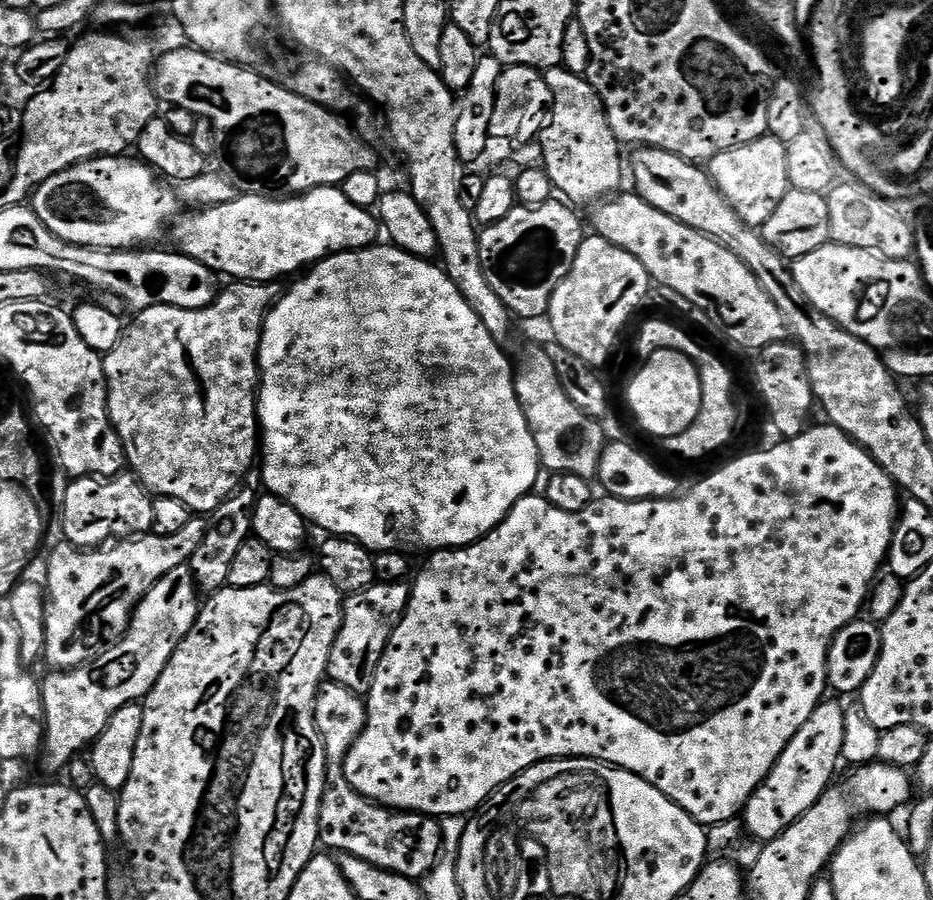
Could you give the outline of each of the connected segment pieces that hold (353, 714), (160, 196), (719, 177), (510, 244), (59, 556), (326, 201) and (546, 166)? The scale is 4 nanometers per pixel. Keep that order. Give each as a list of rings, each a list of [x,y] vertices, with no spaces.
[[[325,679],[320,686],[320,694],[316,698],[314,705],[316,709],[316,725],[320,727],[320,739],[324,741],[324,757],[326,758],[326,778],[324,779],[324,793],[322,794],[322,806],[318,810],[318,826],[320,827],[320,844],[333,853],[354,854],[356,858],[366,858],[366,862],[374,862],[374,866],[378,866],[382,870],[390,870],[394,874],[402,874],[403,876],[411,876],[413,878],[423,878],[428,875],[428,871],[436,864],[436,859],[440,856],[440,826],[439,823],[431,816],[423,816],[420,812],[397,812],[391,808],[384,807],[383,804],[376,804],[372,800],[366,799],[362,794],[358,794],[354,790],[354,786],[350,786],[350,782],[346,782],[346,774],[344,773],[344,763],[346,762],[346,754],[350,750],[350,746],[354,746],[354,742],[362,734],[362,730],[368,721],[368,706],[365,697],[361,693],[354,690],[346,690],[346,686],[342,686],[338,682]]]
[[[127,155],[96,156],[92,160],[70,166],[46,178],[46,182],[36,187],[36,191],[30,197],[30,207],[55,236],[71,244],[126,249],[139,249],[141,246],[151,245],[151,240],[177,219],[182,204],[177,193],[173,189],[171,192],[167,188],[169,185],[162,182],[161,177],[147,164],[136,158],[128,159]]]
[[[765,134],[761,140],[755,140],[742,146],[734,146],[722,154],[718,154],[712,160],[707,161],[706,171],[710,179],[716,184],[717,190],[726,198],[732,209],[736,211],[738,218],[746,222],[750,227],[759,229],[778,210],[778,202],[790,190],[788,182],[788,146],[778,138]]]
[[[553,198],[537,208],[517,206],[502,222],[489,224],[480,232],[486,282],[506,302],[517,321],[547,317],[550,298],[570,274],[570,266],[578,258],[578,246],[582,246],[586,235],[585,221],[583,224],[576,212],[575,207]]]
[[[194,518],[190,522],[186,522],[186,527],[182,530],[178,530],[178,534],[170,534],[169,536],[141,534],[135,538],[121,539],[111,546],[101,546],[91,550],[77,550],[67,542],[60,542],[60,545],[48,556],[48,584],[46,583],[46,603],[44,606],[44,613],[46,614],[46,642],[44,643],[43,659],[45,661],[49,660],[49,662],[53,664],[51,667],[56,670],[82,668],[91,665],[97,656],[107,652],[109,648],[113,648],[113,646],[128,633],[128,626],[132,623],[132,613],[135,612],[136,607],[140,605],[140,599],[142,599],[162,577],[166,574],[170,574],[170,570],[174,570],[178,566],[188,564],[189,561],[191,561],[194,550],[198,550],[198,546],[202,546],[202,538],[209,527],[210,524],[207,519]]]
[[[343,187],[312,188],[303,194],[293,194],[283,198],[270,196],[250,196],[238,194],[230,202],[213,208],[188,210],[171,225],[171,247],[182,255],[196,259],[215,273],[232,276],[233,281],[253,280],[256,284],[270,284],[283,281],[283,276],[291,272],[299,273],[313,264],[320,263],[338,252],[351,252],[357,248],[375,245],[378,220],[367,208],[354,206],[346,198]]]
[[[563,66],[547,69],[543,75],[553,102],[550,115],[538,135],[540,152],[544,155],[542,167],[548,173],[553,189],[569,205],[595,206],[621,191],[620,179],[626,176],[625,161],[624,164],[620,161],[622,145],[614,130],[610,130],[599,94],[583,75],[572,73]]]

